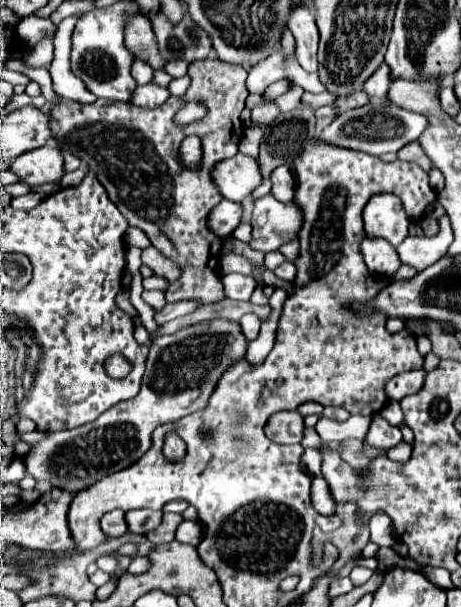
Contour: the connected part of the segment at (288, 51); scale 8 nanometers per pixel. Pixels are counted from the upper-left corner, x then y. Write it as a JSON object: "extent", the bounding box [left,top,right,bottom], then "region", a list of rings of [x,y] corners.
{"extent":[246,27,325,94],"region":[[[283,27],[281,33],[282,46],[277,53],[258,62],[249,69],[246,86],[249,92],[263,94],[265,87],[276,82],[277,79],[290,79],[309,93],[319,94],[325,87],[319,81],[317,73],[306,72],[295,57],[295,39],[289,27]]]}

